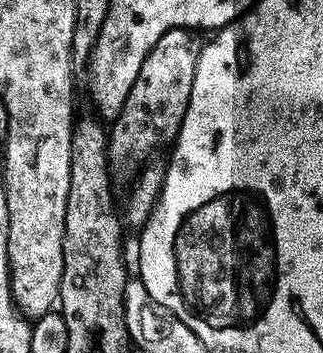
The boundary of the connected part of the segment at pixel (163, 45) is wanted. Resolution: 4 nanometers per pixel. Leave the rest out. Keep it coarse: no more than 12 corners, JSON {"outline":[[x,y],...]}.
{"outline":[[164,32],[108,130],[115,179],[177,138],[200,42]]}

